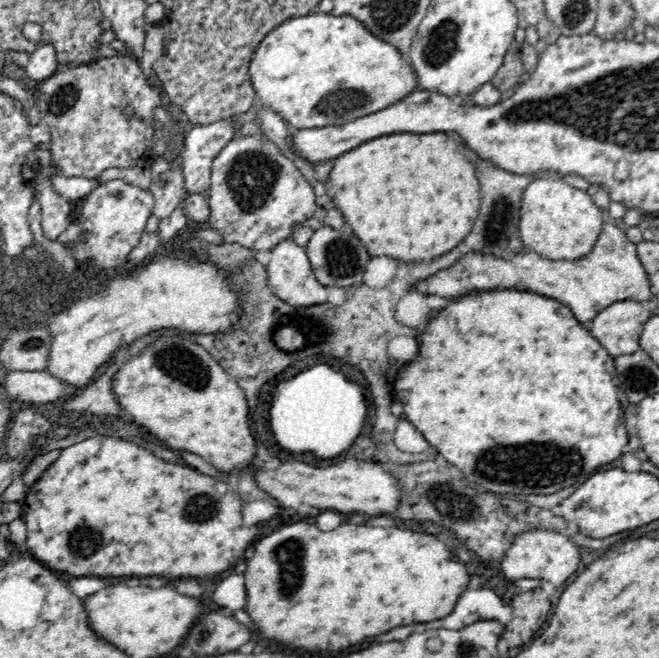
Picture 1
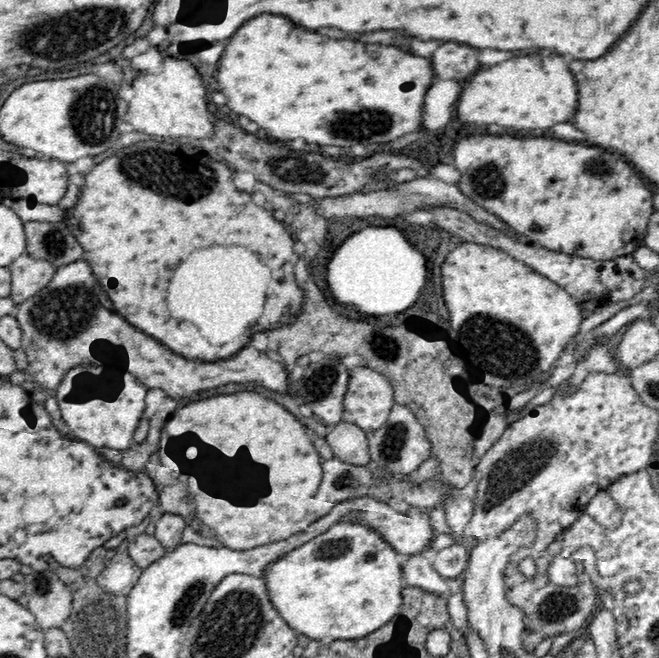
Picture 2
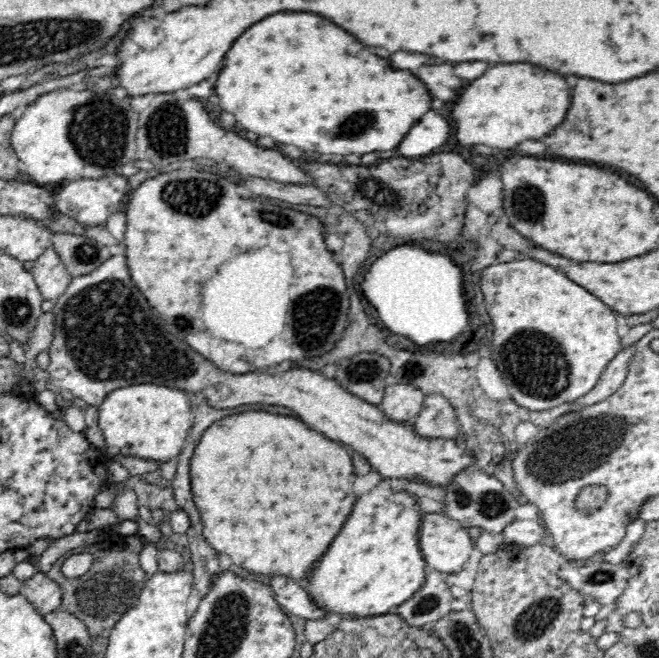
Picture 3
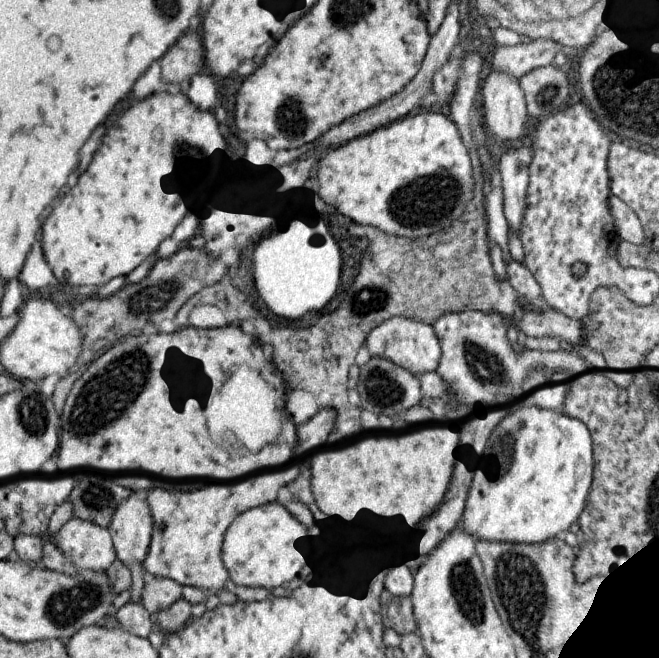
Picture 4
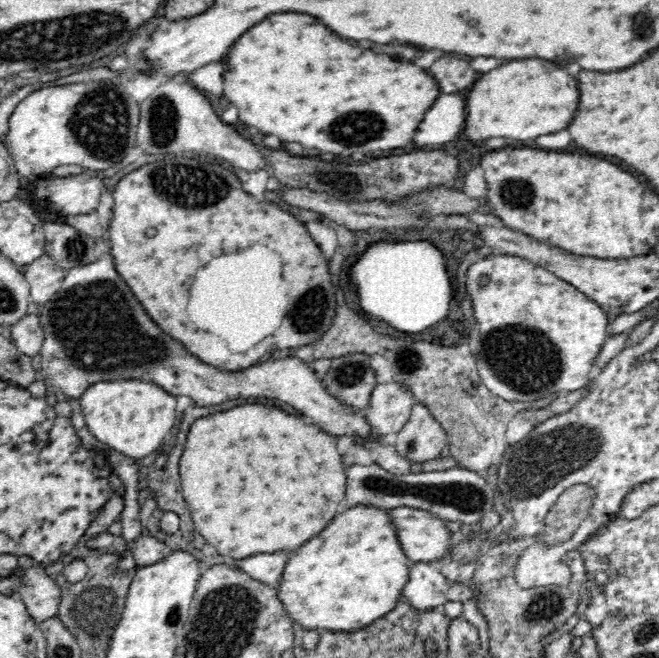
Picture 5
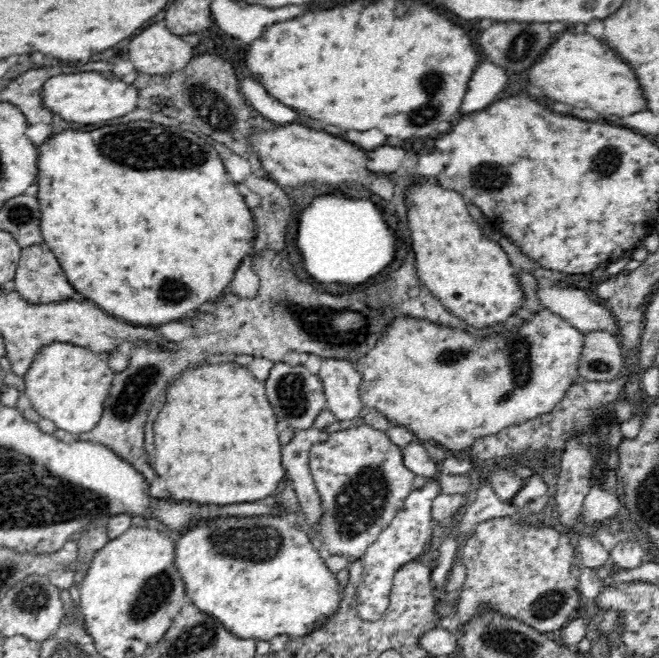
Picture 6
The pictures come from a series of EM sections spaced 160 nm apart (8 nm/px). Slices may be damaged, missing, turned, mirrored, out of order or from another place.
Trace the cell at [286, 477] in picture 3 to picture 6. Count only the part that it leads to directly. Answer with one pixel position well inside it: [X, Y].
[217, 442]

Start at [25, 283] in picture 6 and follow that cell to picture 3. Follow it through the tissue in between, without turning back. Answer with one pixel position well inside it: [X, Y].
[49, 274]

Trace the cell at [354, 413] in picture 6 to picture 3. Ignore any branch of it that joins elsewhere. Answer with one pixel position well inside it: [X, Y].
[401, 402]

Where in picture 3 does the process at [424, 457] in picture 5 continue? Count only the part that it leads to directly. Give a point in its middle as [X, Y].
[437, 420]

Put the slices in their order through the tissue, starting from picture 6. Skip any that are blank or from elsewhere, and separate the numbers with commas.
6, 1, 4, 2, 5, 3

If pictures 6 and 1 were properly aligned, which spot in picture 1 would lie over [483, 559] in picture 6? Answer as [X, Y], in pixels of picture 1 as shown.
[134, 133]

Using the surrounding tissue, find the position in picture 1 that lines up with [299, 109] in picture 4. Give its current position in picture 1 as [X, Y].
[186, 507]

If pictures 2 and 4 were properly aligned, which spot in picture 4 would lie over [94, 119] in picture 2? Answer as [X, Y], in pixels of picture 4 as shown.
[38, 424]

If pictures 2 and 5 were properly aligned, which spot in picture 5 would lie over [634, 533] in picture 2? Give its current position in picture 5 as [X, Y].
[647, 536]

